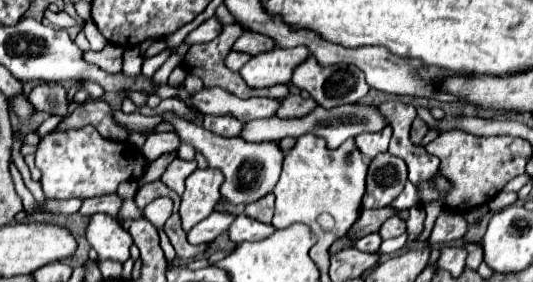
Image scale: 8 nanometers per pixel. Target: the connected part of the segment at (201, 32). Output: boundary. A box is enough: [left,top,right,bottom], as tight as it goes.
[186,17,222,45]

